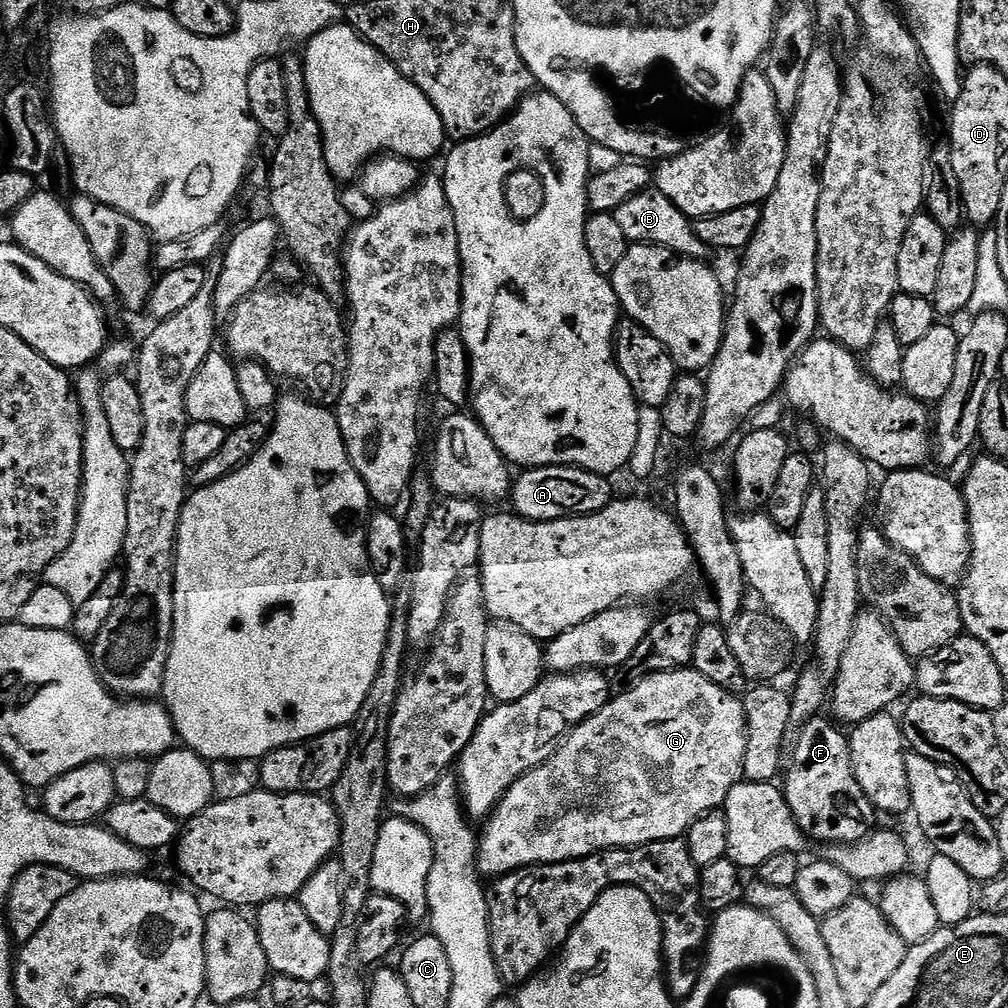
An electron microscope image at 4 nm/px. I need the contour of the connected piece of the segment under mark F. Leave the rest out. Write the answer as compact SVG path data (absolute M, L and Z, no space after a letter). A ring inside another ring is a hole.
M824 719L811 720L799 729L800 737L796 740L796 749L793 752L791 749L782 791L805 837L812 839L813 836L824 846L856 844L872 835L878 813L862 786L858 786L858 778L854 778L849 737L845 733L843 736L831 719Z

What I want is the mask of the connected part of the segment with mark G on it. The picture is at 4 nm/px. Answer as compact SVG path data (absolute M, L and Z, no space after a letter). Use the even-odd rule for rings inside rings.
M691 667L648 676L633 684L627 692L613 695L605 708L598 710L589 720L583 720L575 730L568 733L547 762L522 774L522 778L518 778L518 782L514 782L514 786L506 790L499 806L483 821L484 833L481 831L478 836L476 859L480 866L480 875L484 878L499 878L507 872L517 872L520 868L533 868L535 864L561 864L567 860L581 860L583 856L594 856L597 852L608 851L609 848L637 848L659 840L681 839L698 818L702 818L707 812L723 809L730 790L741 783L745 758L746 718L739 695L724 692L722 686L714 686L714 682L702 678L702 674Z

